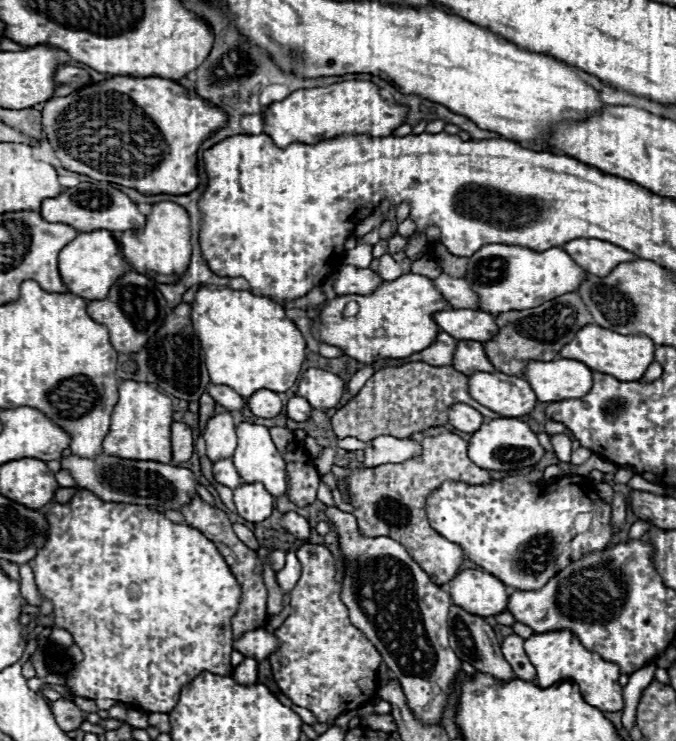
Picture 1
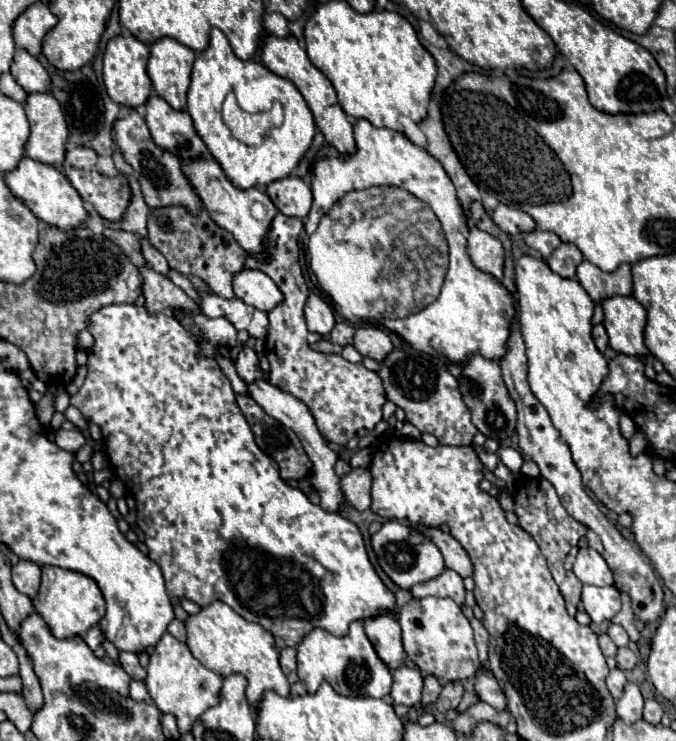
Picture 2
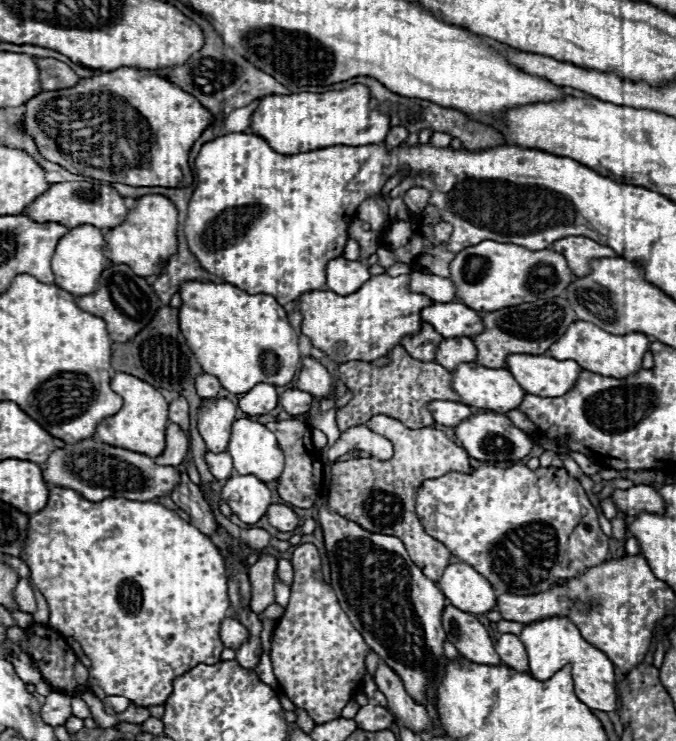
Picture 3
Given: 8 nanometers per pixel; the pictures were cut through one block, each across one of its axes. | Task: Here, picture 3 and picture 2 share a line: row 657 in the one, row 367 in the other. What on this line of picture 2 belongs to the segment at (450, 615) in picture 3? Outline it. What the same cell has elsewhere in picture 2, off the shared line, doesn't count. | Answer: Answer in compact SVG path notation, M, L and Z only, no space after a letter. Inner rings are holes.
M480 354L472 356L468 364L462 368L462 374L458 378L458 386L464 398L464 404L468 406L472 414L472 424L488 438L494 440L506 440L516 430L516 408L512 404L512 398L508 396L508 390L504 388L498 362L488 360Z

